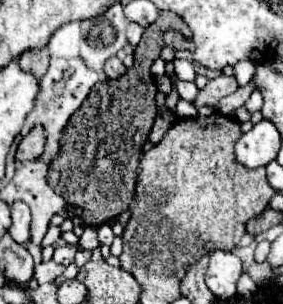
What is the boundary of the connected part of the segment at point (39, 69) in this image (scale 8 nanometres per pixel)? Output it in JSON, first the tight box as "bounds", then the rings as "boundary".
{"bounds":[19,48,49,78],"boundary":[[[41,48],[25,52],[19,58],[19,68],[23,68],[23,72],[31,72],[35,78],[41,78],[49,68],[49,50]]]}

